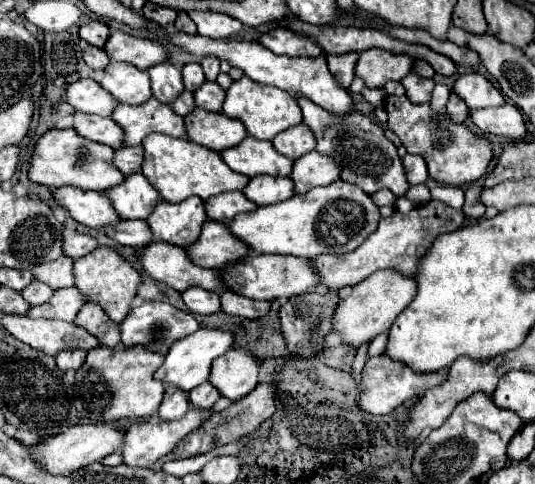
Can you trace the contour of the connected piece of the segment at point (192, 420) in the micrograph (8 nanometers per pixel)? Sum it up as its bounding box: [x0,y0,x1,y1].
[121,409,211,467]

